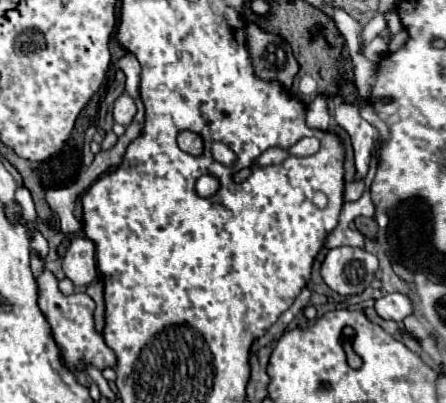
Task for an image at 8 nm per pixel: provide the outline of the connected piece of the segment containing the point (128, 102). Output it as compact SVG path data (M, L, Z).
M122 93L114 103L114 121L120 125L130 125L136 115L136 105L128 93Z

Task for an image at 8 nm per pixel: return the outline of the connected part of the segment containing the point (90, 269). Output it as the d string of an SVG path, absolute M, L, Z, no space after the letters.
M86 237L72 239L64 263L62 263L64 275L76 285L76 287L88 287L96 277L96 247Z

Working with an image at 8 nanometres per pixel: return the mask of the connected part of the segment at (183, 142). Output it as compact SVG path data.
M182 131L180 133L180 149L198 157L202 155L202 137L198 133L192 133L192 131Z

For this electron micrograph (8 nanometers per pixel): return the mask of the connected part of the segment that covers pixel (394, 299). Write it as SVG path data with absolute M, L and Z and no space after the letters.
M400 293L384 295L375 302L374 309L382 319L394 319L394 321L402 321L404 317L412 315L410 299Z

